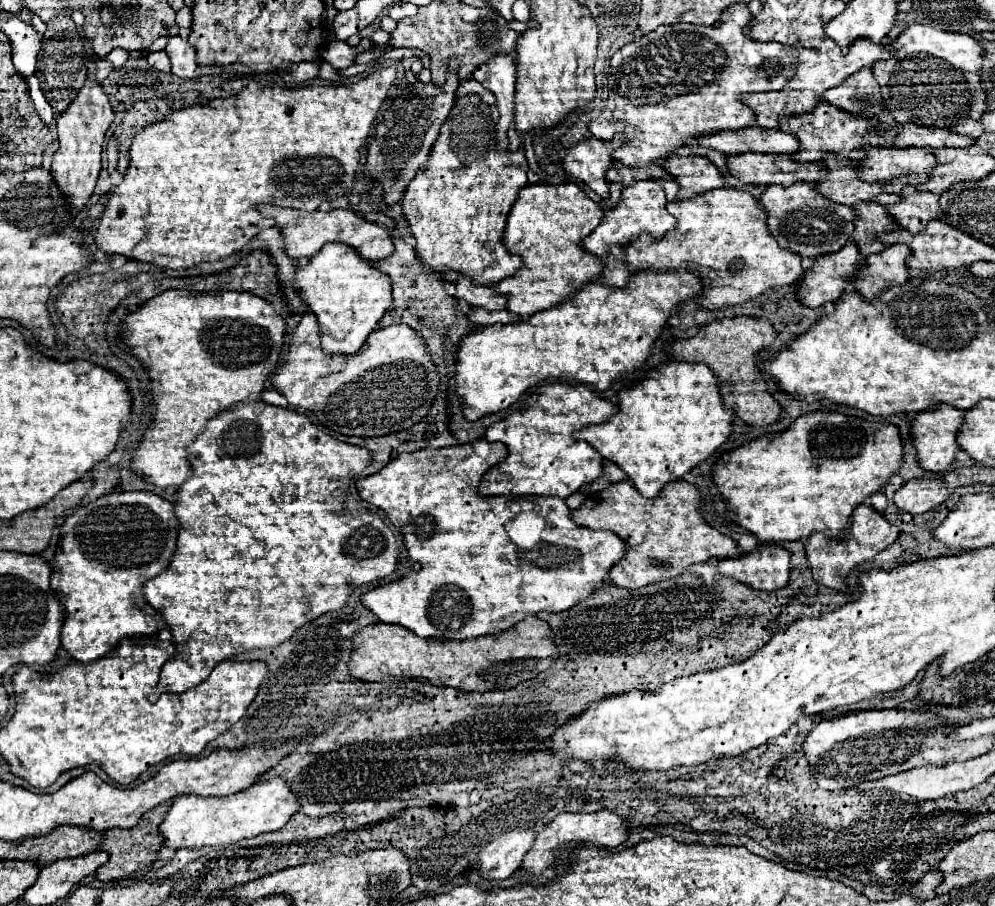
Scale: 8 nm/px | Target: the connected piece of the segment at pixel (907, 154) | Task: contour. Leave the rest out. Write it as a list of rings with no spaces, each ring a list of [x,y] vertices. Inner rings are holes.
[[[869,147],[867,159],[861,161],[861,177],[875,183],[891,183],[901,173],[929,173],[937,159],[929,151],[899,147]]]

